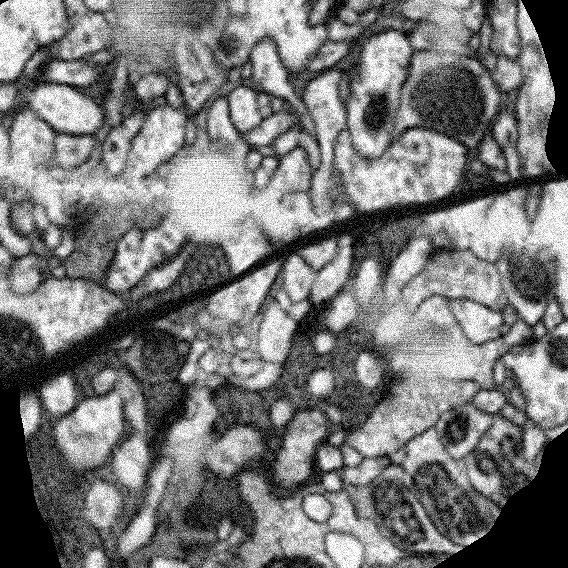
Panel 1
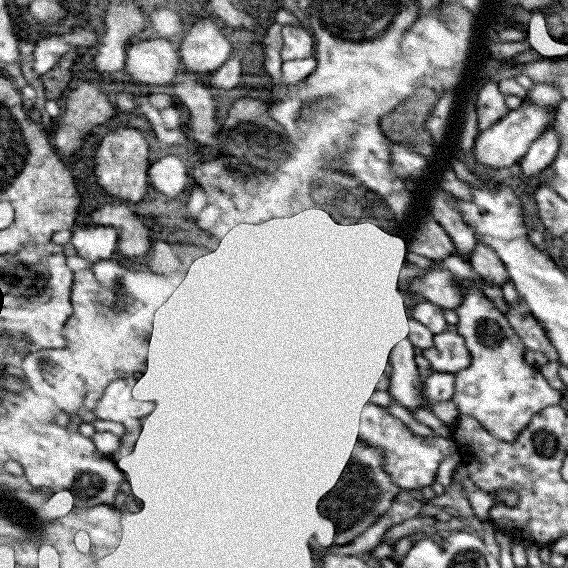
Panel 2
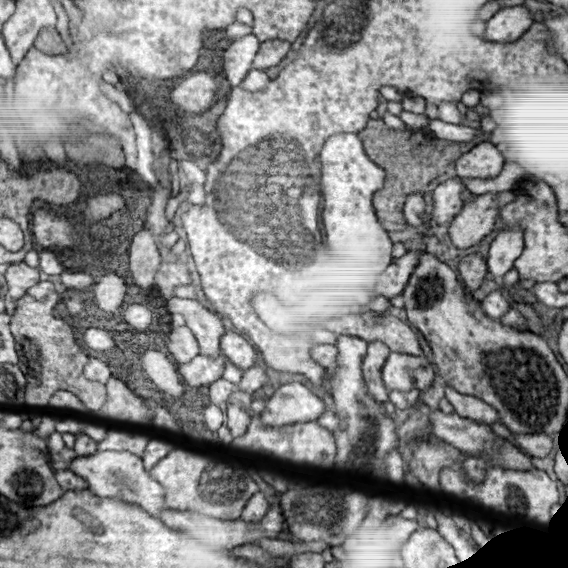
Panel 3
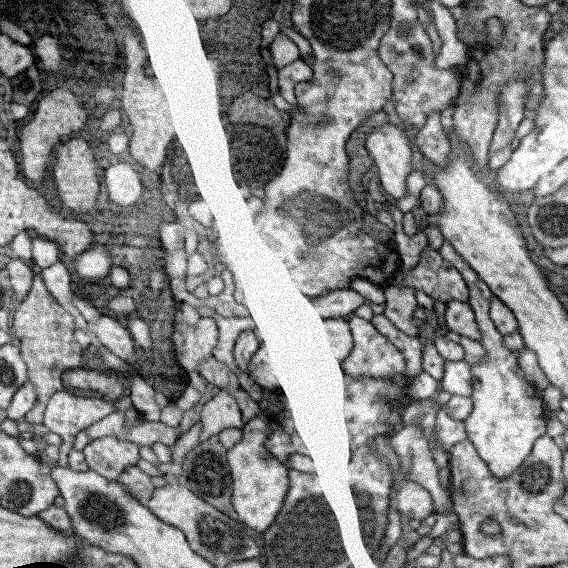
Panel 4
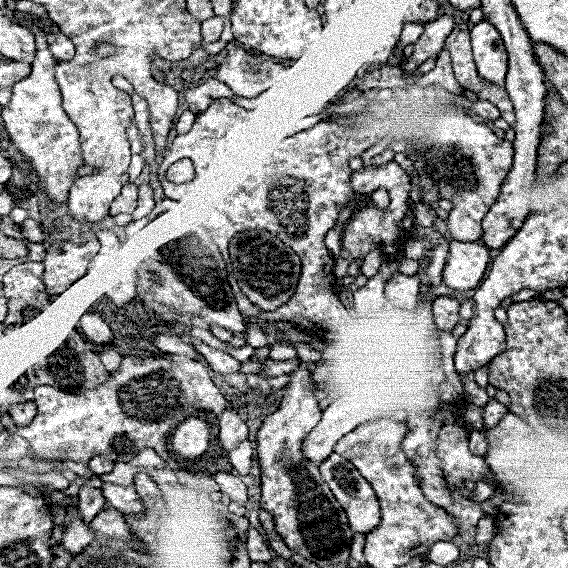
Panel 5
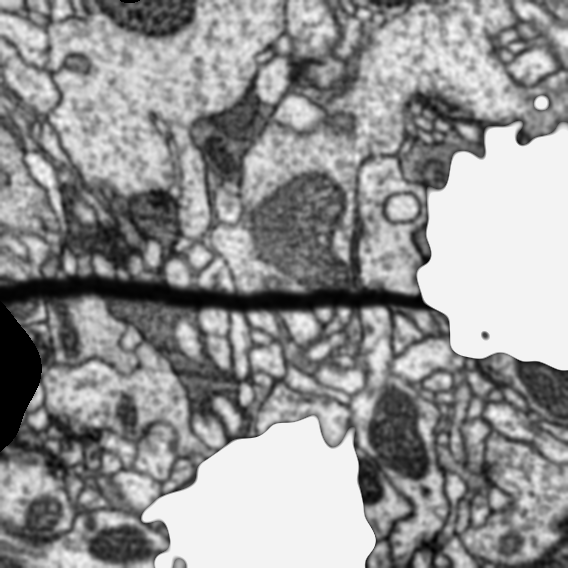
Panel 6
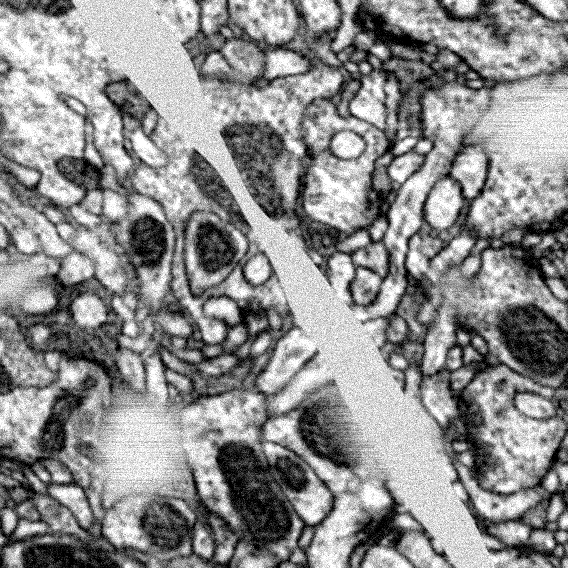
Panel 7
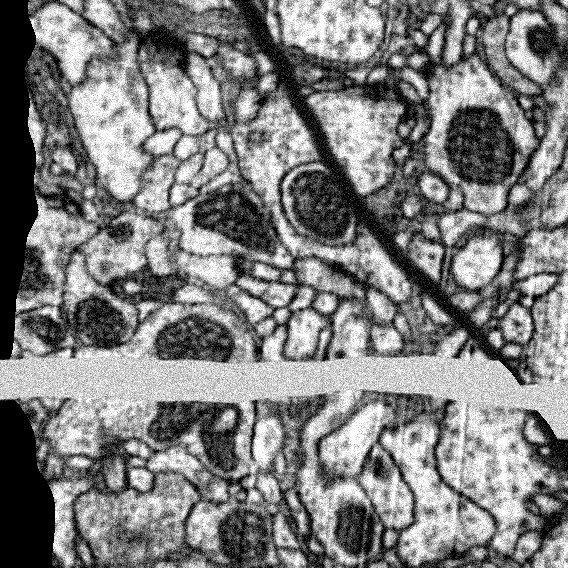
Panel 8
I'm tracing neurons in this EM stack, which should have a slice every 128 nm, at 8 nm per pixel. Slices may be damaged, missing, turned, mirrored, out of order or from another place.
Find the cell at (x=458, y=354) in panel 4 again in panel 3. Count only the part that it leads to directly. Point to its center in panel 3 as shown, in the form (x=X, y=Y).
(x=399, y=372)

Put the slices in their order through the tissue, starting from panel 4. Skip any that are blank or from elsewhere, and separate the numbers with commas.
4, 2, 1, 3, 6, 7, 5, 8

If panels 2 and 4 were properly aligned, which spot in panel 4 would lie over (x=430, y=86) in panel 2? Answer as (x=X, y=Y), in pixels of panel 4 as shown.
(x=397, y=102)

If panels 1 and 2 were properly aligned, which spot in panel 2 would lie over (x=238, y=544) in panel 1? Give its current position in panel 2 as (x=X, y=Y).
(x=44, y=120)

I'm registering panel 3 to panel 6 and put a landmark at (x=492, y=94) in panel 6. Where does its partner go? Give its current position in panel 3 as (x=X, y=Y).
(x=455, y=65)

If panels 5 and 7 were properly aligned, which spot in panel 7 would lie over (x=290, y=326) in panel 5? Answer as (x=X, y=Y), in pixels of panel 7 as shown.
(x=229, y=309)

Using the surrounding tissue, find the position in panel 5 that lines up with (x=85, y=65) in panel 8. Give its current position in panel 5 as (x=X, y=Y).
(x=17, y=104)

